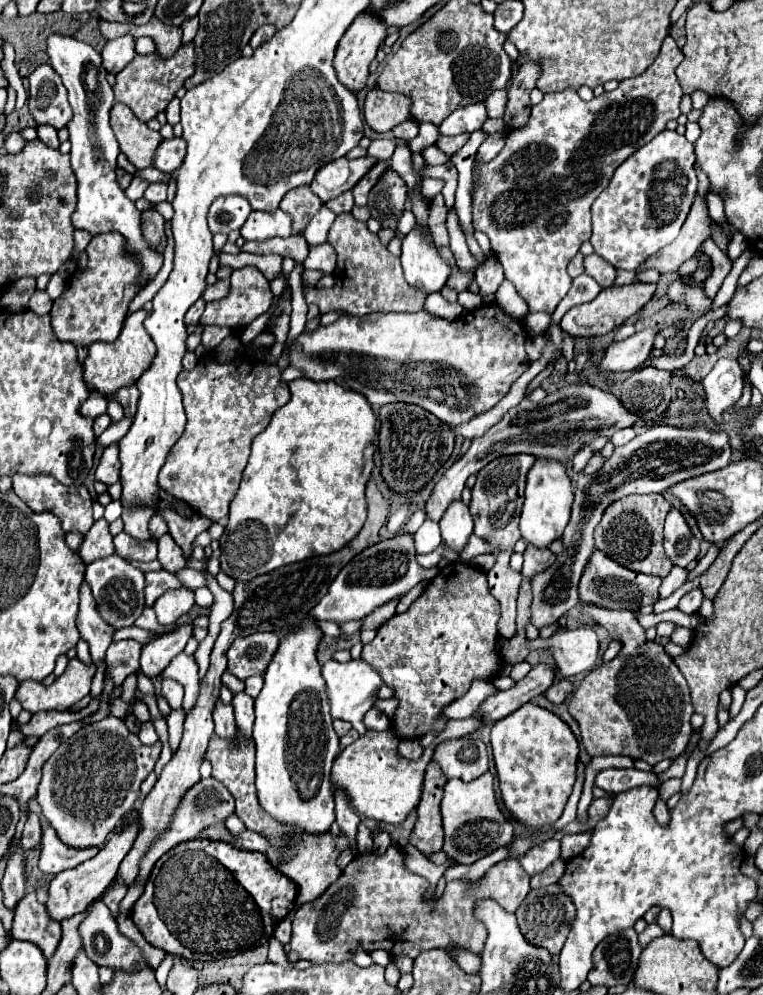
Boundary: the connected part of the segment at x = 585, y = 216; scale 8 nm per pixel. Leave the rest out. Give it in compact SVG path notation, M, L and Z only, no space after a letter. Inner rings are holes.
M668 35L660 55L642 75L624 79L618 89L612 93L604 91L592 101L582 101L574 89L546 93L544 99L532 107L526 125L508 131L504 149L492 161L484 163L480 157L474 159L474 173L478 177L472 189L476 231L490 237L492 252L504 268L505 278L514 283L518 295L528 303L532 313L554 313L556 305L568 293L572 279L566 273L566 265L578 253L580 245L590 239L590 207L608 185L614 171L638 151L638 147L654 139L670 119L678 119L678 105L684 91L674 71L682 61L682 49Z

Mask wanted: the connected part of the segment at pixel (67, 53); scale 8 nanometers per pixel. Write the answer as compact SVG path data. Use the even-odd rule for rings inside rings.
M60 33L48 35L46 43L50 65L62 77L62 83L68 89L68 101L74 111L74 117L68 123L72 143L72 169L78 179L78 207L72 215L72 223L76 229L90 231L90 235L106 231L122 233L126 237L126 249L130 253L136 253L138 261L142 263L142 285L146 285L160 271L162 255L158 255L144 243L140 231L140 211L116 183L114 171L120 149L108 123L108 113L112 109L114 95L110 83L106 81L106 69L102 67L100 53L82 41Z

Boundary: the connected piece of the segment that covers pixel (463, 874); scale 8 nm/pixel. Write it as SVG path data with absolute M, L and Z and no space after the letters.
M498 849L494 851L492 855L486 855L482 857L478 863L472 863L472 865L456 865L456 867L450 867L446 869L444 873L444 879L446 881L454 881L454 879L466 879L466 881L474 881L474 879L480 879L492 865L496 865L498 861L506 859L508 857L508 849Z

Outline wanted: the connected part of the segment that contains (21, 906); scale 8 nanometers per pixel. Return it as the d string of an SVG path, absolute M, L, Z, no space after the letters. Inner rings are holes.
M26 893L18 905L14 915L14 925L10 935L14 939L36 943L46 959L54 953L54 947L60 939L60 923L54 923L42 903L38 903L36 893Z

